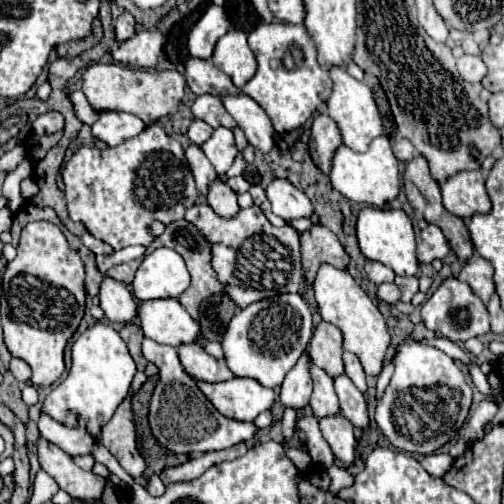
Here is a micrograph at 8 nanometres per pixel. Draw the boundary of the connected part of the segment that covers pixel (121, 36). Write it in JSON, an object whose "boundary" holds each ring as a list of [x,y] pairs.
{"boundary":[[[124,12],[116,20],[116,42],[126,42],[128,38],[132,38],[132,34],[136,34],[136,22],[134,22],[132,14]]]}

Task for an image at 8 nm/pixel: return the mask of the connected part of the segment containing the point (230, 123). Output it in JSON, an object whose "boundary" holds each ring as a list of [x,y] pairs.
{"boundary":[[[202,94],[194,100],[192,104],[192,114],[200,120],[204,120],[206,124],[210,124],[212,128],[218,128],[218,126],[226,126],[226,128],[234,128],[236,122],[232,120],[232,116],[224,110],[222,102],[212,96],[212,94]]]}

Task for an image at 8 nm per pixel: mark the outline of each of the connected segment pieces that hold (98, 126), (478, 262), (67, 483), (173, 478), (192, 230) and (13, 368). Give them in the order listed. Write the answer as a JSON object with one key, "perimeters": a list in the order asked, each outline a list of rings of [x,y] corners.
{"perimeters":[[[[104,110],[98,118],[98,122],[92,126],[92,134],[98,140],[106,142],[108,146],[118,146],[120,142],[140,134],[144,128],[146,128],[146,124],[140,118],[136,118],[134,114]]],[[[472,256],[462,264],[460,276],[462,282],[466,282],[476,296],[482,298],[482,302],[488,304],[488,298],[494,294],[494,282],[492,282],[492,264],[482,256]]],[[[42,438],[38,442],[38,460],[40,460],[40,466],[72,498],[82,502],[98,502],[102,498],[106,478],[78,468],[66,452],[62,452],[54,444],[44,442]]],[[[236,444],[236,446],[220,450],[220,452],[208,452],[208,454],[200,456],[200,458],[194,458],[194,460],[186,462],[186,464],[180,464],[180,466],[174,466],[174,468],[166,468],[160,474],[160,478],[162,478],[162,482],[166,486],[176,484],[176,482],[190,482],[190,480],[200,478],[210,466],[226,462],[226,460],[236,460],[244,452],[246,452],[246,444]]],[[[178,220],[178,222],[172,222],[172,224],[166,226],[164,234],[158,236],[154,240],[154,244],[146,248],[145,254],[150,254],[156,248],[162,246],[168,246],[168,248],[176,250],[178,254],[182,254],[182,258],[188,264],[188,272],[192,276],[192,284],[190,284],[190,288],[186,292],[182,292],[182,296],[178,300],[188,310],[188,314],[198,322],[200,320],[200,302],[204,298],[208,298],[208,296],[214,296],[214,294],[226,294],[224,286],[220,286],[220,280],[216,278],[216,272],[212,270],[212,244],[208,242],[208,238],[204,238],[204,234],[200,234],[200,230],[196,230],[196,226],[192,226],[186,220]]],[[[12,358],[12,362],[10,362],[10,372],[12,372],[12,374],[16,376],[16,380],[20,380],[20,382],[30,380],[30,376],[32,376],[30,366],[28,366],[24,360],[20,360],[20,358]]]]}

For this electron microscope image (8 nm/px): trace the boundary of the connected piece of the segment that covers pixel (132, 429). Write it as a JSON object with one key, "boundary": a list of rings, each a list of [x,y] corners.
{"boundary":[[[138,372],[134,378],[134,384],[131,384],[128,398],[118,406],[116,414],[112,420],[102,428],[100,432],[100,444],[108,448],[108,452],[120,462],[120,466],[132,476],[144,476],[146,472],[146,460],[140,456],[138,446],[136,446],[136,418],[132,412],[132,396],[142,388],[146,382],[146,374]]]}

